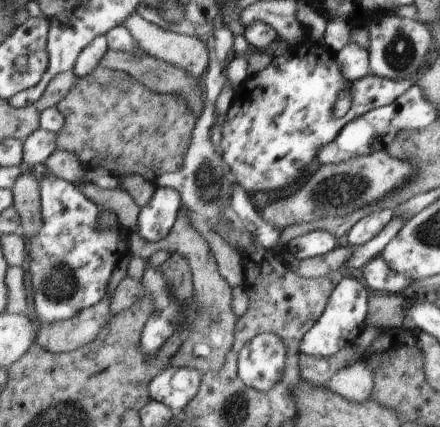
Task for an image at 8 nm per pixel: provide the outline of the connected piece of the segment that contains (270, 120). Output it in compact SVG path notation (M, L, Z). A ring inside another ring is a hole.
M309 39L297 42L287 54L274 57L272 63L254 76L249 76L237 91L235 91L233 104L223 128L223 142L219 149L223 159L227 162L237 182L247 190L249 197L257 192L271 192L281 190L285 186L295 184L303 170L319 156L321 146L327 146L339 137L343 128L354 119L364 116L380 107L394 104L409 88L417 84L418 77L412 79L391 80L368 75L361 80L347 80L339 66L338 54L327 48L325 42L314 42ZM349 92L353 96L351 110L339 118L335 114L335 104L339 96Z

